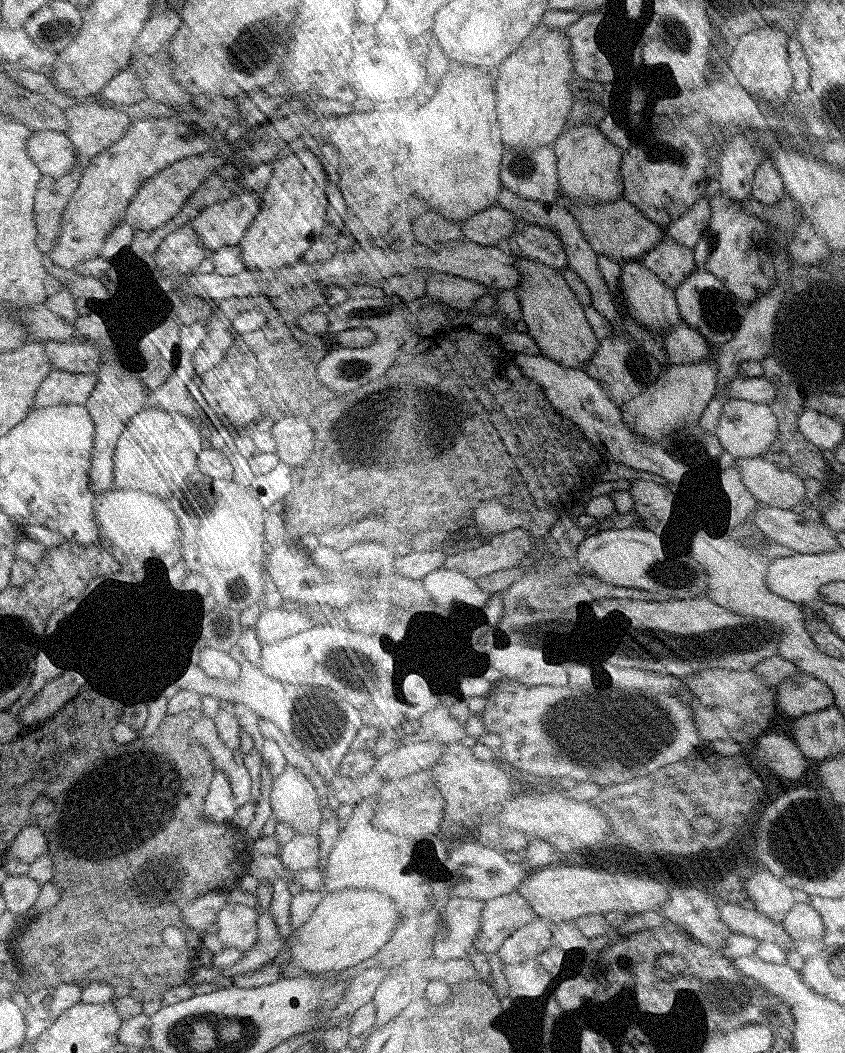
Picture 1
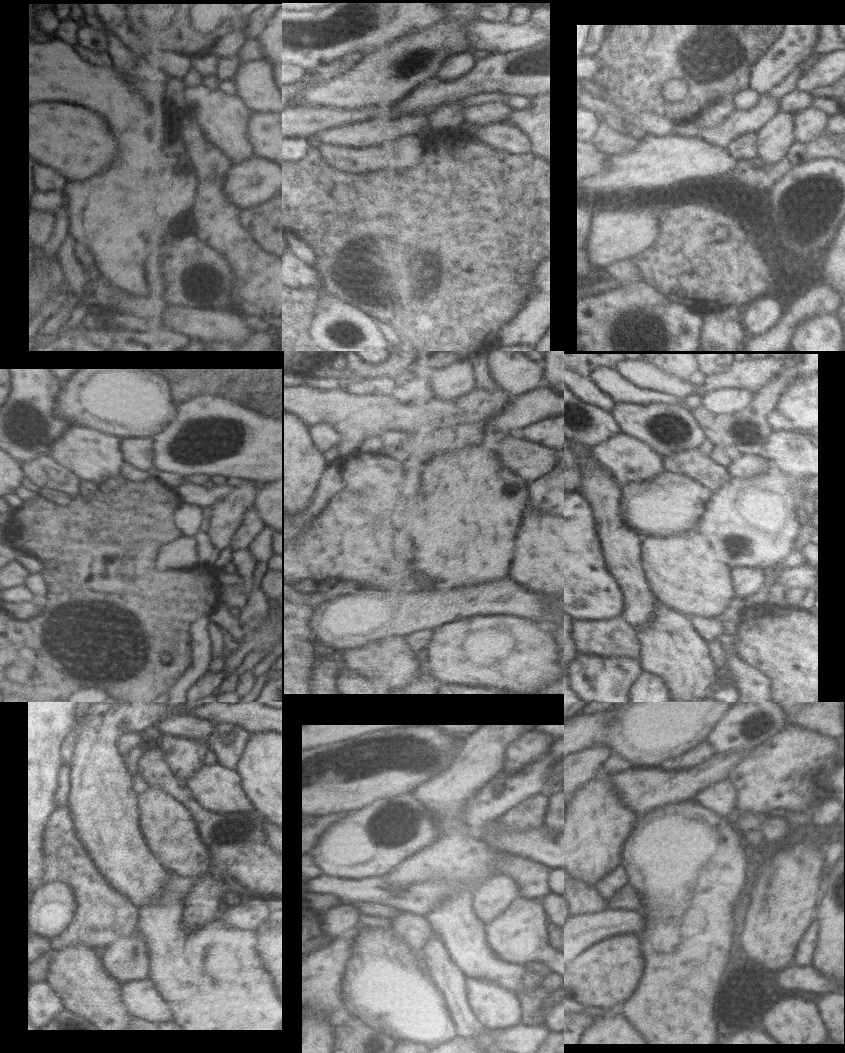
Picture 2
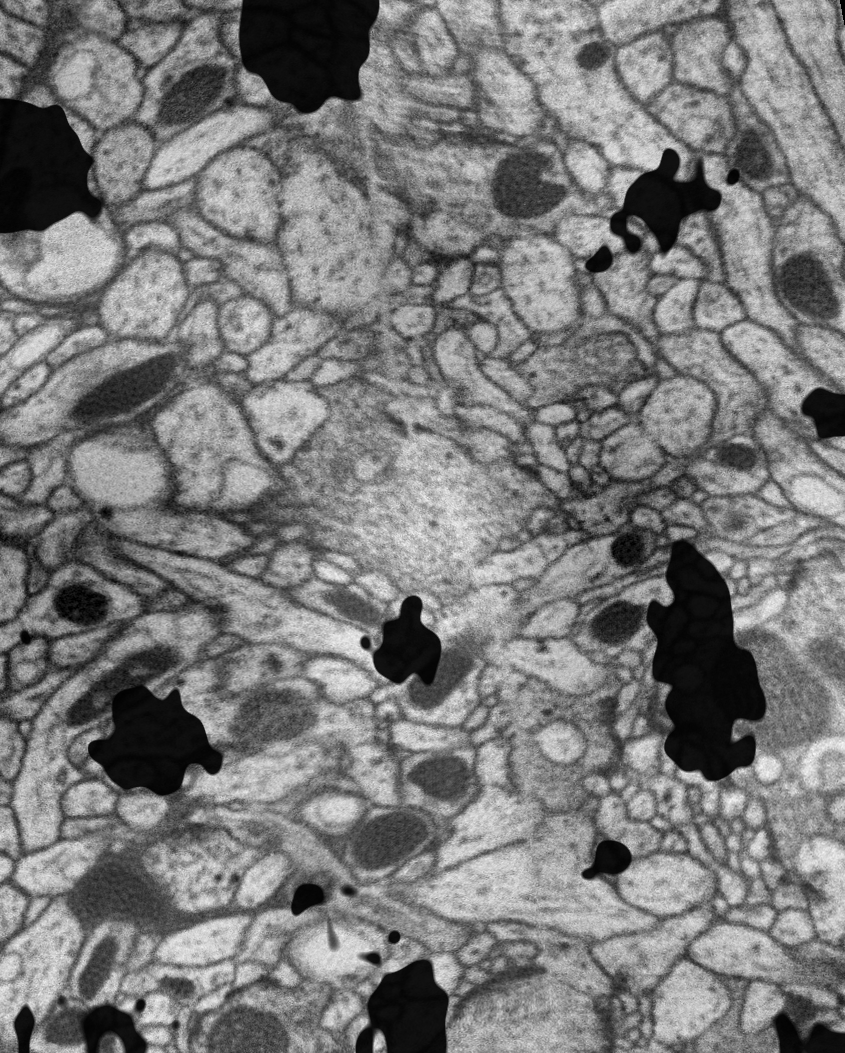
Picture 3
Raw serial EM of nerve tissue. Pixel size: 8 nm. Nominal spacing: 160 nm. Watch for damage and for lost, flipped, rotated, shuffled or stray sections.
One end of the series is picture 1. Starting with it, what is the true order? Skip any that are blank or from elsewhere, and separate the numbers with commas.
1, 2, 3

